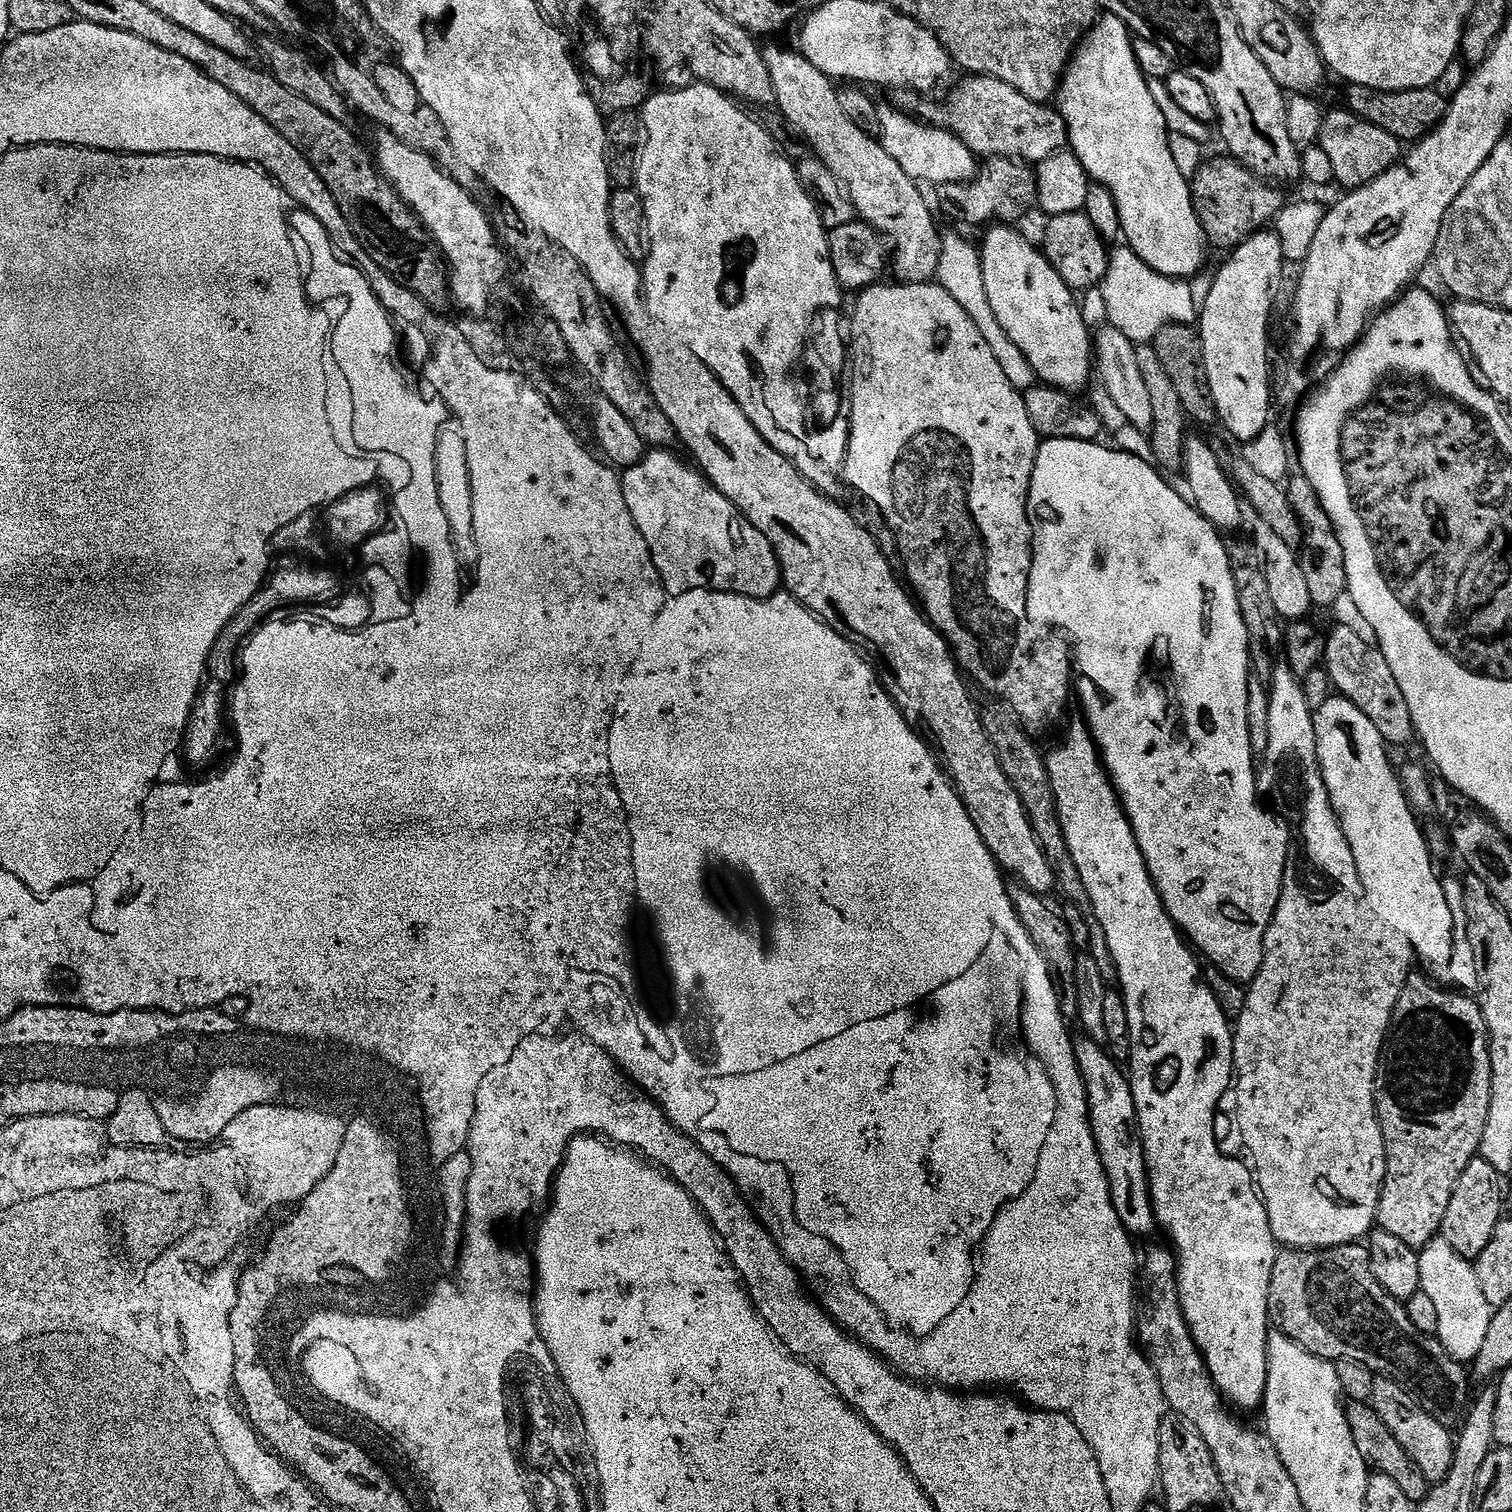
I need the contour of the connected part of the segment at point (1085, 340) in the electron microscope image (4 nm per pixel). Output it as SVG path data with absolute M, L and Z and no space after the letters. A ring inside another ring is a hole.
M992 226L985 231L988 233L980 257L990 310L994 310L994 318L998 318L998 326L1006 330L1010 342L1026 354L1026 362L1030 362L1041 385L1080 394L1094 376L1093 333L1084 321L1077 293L1062 282L1043 251L1016 230L1012 226Z

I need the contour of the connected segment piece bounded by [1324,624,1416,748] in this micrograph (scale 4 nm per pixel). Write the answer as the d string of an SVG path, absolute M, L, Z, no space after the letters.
M1336 624L1333 629L1329 636L1327 633L1325 639L1324 659L1333 687L1354 702L1374 722L1391 747L1406 746L1412 740L1414 742L1416 735L1412 711L1388 660L1381 654L1379 647L1365 643L1354 630L1341 624Z

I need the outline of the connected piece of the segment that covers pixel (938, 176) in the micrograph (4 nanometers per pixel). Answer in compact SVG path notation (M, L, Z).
M886 106L880 108L878 139L884 145L886 154L890 154L890 158L894 158L898 166L902 166L902 170L911 180L923 182L925 185L928 183L932 184L931 186L939 186L966 184L976 177L978 157L952 132L921 122L909 113L893 108L886 108Z

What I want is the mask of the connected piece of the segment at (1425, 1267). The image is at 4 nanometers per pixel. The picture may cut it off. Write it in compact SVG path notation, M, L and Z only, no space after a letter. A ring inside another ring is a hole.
M1428 1246L1419 1253L1420 1261L1418 1262L1418 1270L1420 1271L1420 1291L1426 1294L1426 1298L1432 1303L1432 1309L1436 1315L1436 1330L1435 1335L1440 1336L1440 1344L1449 1352L1450 1355L1456 1359L1456 1362L1464 1362L1460 1360L1468 1360L1468 1362L1475 1361L1478 1350L1482 1350L1482 1341L1486 1338L1486 1330L1492 1321L1493 1309L1489 1308L1488 1303L1482 1298L1482 1290L1478 1286L1478 1278L1476 1277L1475 1267L1469 1261L1464 1260L1456 1252L1449 1252L1443 1246Z

